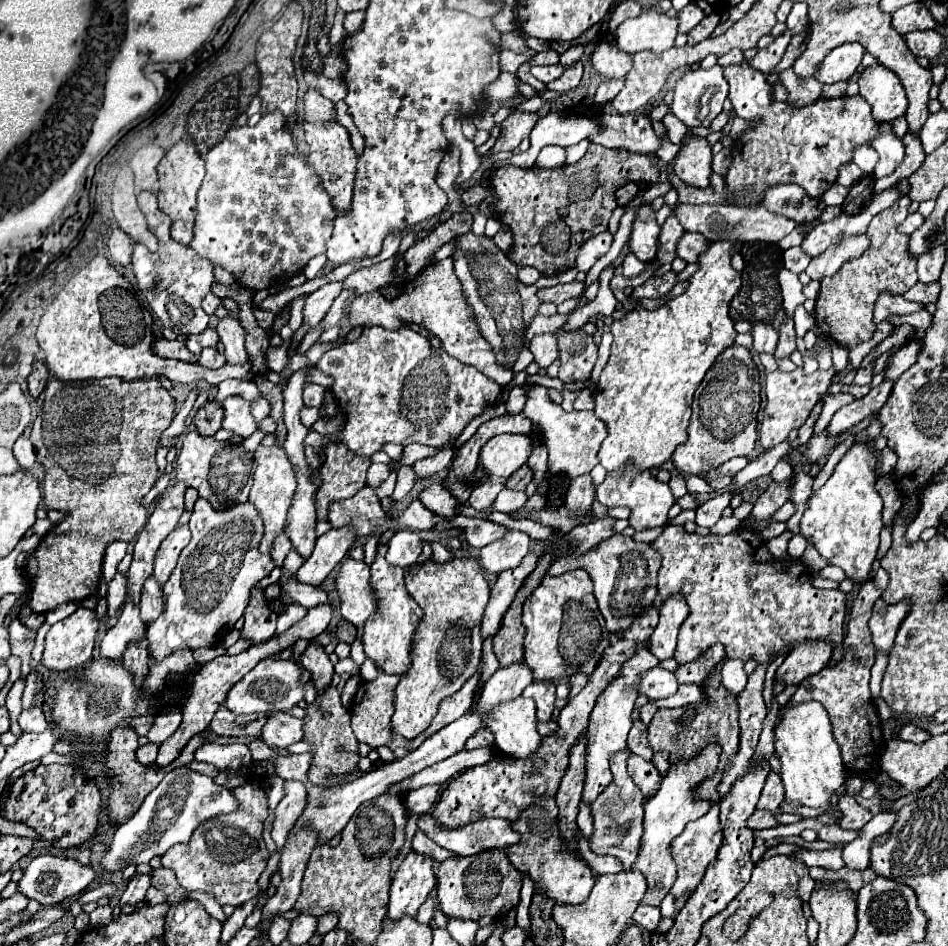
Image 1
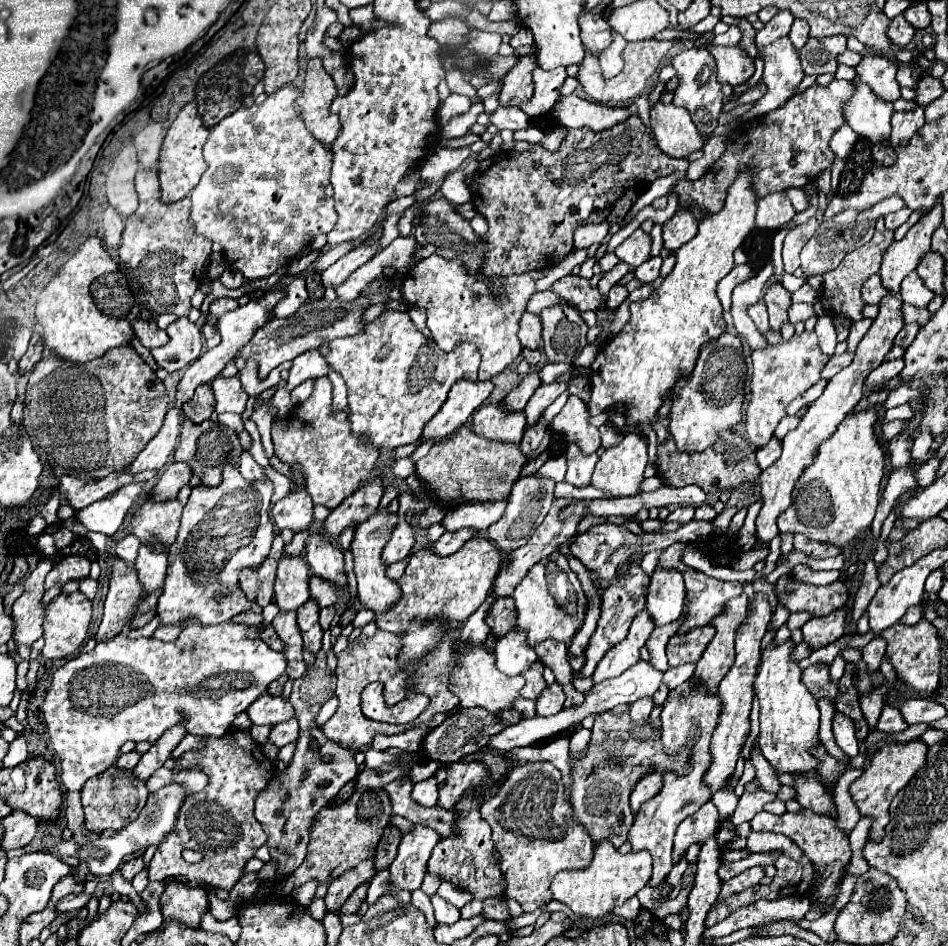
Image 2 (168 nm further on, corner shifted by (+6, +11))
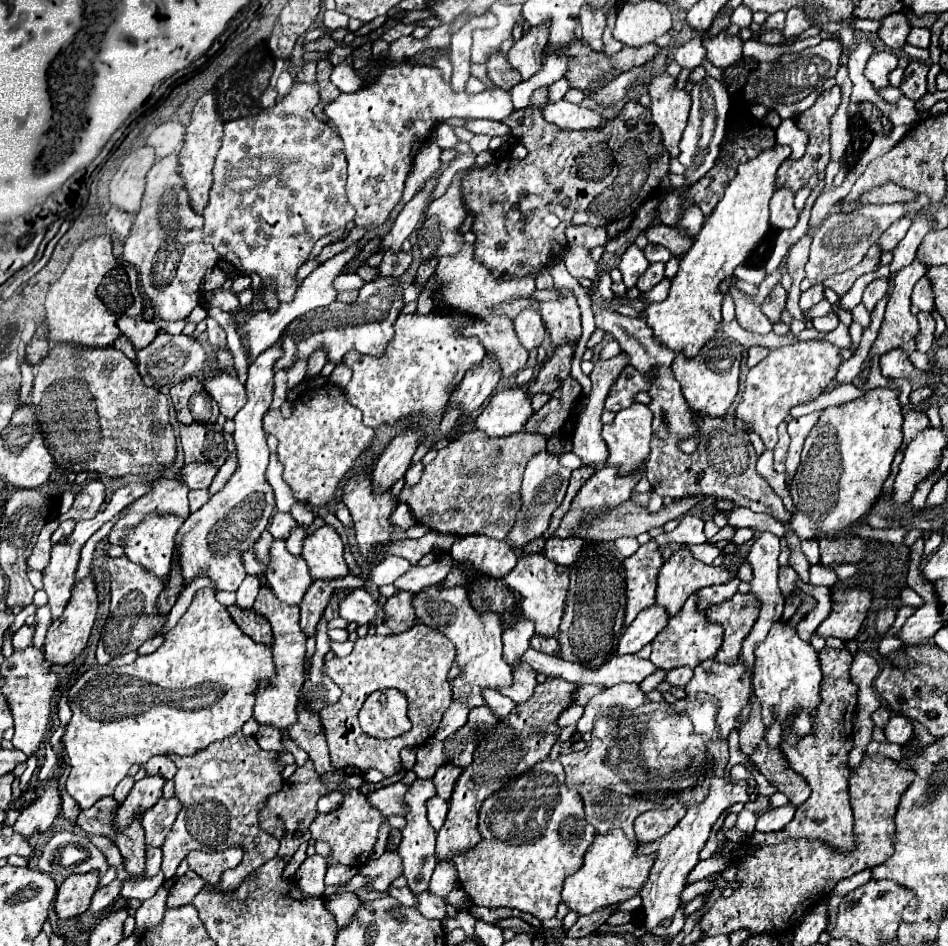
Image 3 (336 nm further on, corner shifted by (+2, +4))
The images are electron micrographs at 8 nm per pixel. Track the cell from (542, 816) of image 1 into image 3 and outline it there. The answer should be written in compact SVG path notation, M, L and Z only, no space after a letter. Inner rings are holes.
M548 758L532 766L528 772L508 780L498 792L482 802L478 812L478 830L482 836L480 844L452 858L458 870L460 888L470 896L476 906L516 908L520 912L536 916L538 920L556 916L556 908L562 900L560 892L564 880L580 868L584 850L588 848L588 844L592 844L596 836L596 830L584 818L580 794L566 788L564 784L564 770L560 760Z

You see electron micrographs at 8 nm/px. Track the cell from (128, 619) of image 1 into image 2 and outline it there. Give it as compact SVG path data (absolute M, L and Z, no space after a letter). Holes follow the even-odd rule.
M126 535L124 539L118 541L118 545L116 545L116 553L118 553L118 557L124 559L128 565L134 565L138 547L140 547L138 537L136 537L136 535Z

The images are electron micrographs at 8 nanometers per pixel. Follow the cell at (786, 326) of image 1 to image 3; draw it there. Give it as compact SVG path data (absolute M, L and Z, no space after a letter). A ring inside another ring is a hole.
M776 284L776 286L772 288L772 292L766 296L766 300L762 302L762 312L764 312L772 322L778 322L782 310L784 310L784 306L786 306L786 290L784 290L780 284Z

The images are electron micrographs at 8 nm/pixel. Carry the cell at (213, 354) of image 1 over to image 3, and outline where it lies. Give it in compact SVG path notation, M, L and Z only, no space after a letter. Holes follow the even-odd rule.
M206 318L206 324L208 324L208 338L210 338L210 344L214 348L218 346L226 346L226 334L224 334L224 328L214 320L214 318Z

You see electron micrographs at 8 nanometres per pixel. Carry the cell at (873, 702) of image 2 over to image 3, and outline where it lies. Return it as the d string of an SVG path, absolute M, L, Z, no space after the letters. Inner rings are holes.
M822 648L820 652L820 662L822 662L822 686L820 686L820 704L818 708L812 712L814 716L814 728L810 734L800 736L796 732L782 732L782 742L780 748L788 758L788 764L794 772L798 772L800 776L804 776L804 780L808 782L812 794L810 798L798 806L794 820L778 830L778 832L754 832L750 836L750 844L752 846L772 846L782 842L786 836L794 836L794 838L820 838L832 846L836 846L840 852L850 852L854 848L854 820L852 820L852 808L850 808L850 800L848 800L848 776L850 776L850 768L848 768L848 752L852 750L852 720L854 720L854 710L856 710L856 694L858 688L852 684L850 676L848 676L848 668L852 662L852 654L842 648L842 650L834 650L834 648Z

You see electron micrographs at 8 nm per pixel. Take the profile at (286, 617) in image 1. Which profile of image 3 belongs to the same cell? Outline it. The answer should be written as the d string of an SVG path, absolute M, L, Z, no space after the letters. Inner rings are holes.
M274 540L270 546L270 562L266 566L266 580L274 594L286 604L300 604L312 578L302 556L292 556L284 540Z

